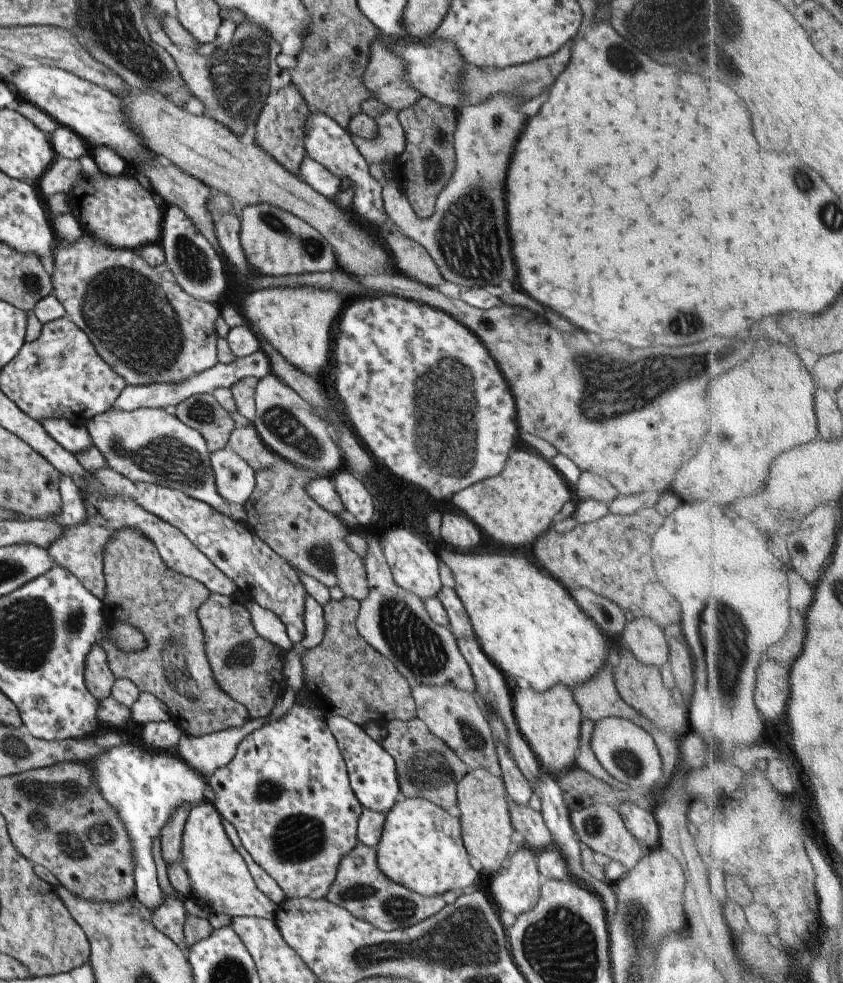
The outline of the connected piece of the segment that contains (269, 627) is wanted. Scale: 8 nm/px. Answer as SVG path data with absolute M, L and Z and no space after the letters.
M247 602L245 606L250 614L251 624L255 632L278 646L283 653L289 650L291 642L279 617L270 610L261 608L256 602Z

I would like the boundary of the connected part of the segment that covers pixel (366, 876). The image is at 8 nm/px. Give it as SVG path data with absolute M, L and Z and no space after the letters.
M360 843L339 861L335 880L324 898L347 910L351 916L382 931L392 931L417 924L439 912L445 905L442 896L423 896L388 879L377 866L376 850Z

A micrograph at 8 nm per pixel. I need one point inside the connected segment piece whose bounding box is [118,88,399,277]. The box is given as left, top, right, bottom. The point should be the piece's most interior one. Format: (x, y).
(204, 149)

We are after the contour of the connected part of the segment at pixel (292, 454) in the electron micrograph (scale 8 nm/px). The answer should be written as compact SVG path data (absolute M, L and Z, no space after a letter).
M269 372L263 378L258 379L254 388L253 400L255 418L252 420L252 426L262 443L281 459L285 459L300 469L310 470L319 477L327 477L329 474L333 474L337 468L341 469L344 467L342 454L334 441L331 427L328 426L324 418L320 417L320 414L314 408L311 408L307 401L299 397L286 384L283 384L278 377Z

